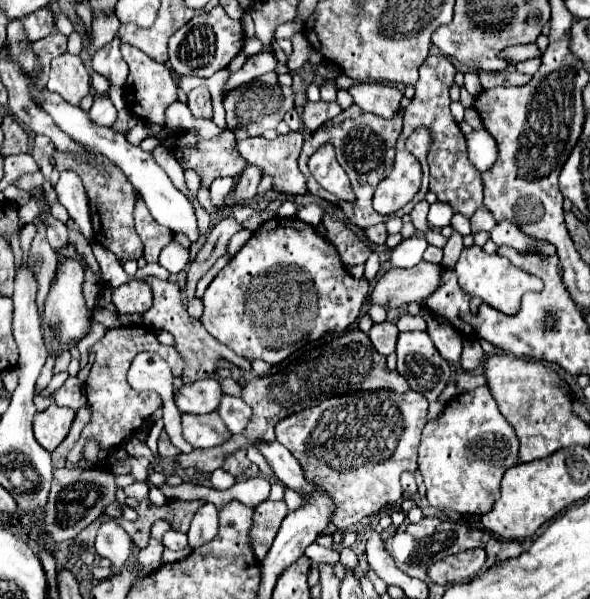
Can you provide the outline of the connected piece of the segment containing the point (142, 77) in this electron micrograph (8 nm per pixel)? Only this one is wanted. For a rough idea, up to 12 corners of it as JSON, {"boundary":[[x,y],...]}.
{"boundary":[[123,43],[127,107],[165,127],[177,101],[169,69]]}

